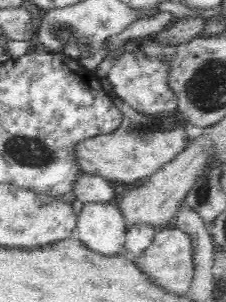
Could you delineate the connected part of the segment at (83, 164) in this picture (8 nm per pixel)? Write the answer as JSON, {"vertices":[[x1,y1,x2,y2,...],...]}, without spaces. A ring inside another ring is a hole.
{"vertices":[[117,95,112,96,112,100,123,114,121,125,111,133,81,139,73,145,73,156,82,172,132,184,153,175,187,147,190,137,185,130,185,116,179,113,176,119,175,116,149,118,133,110]]}

